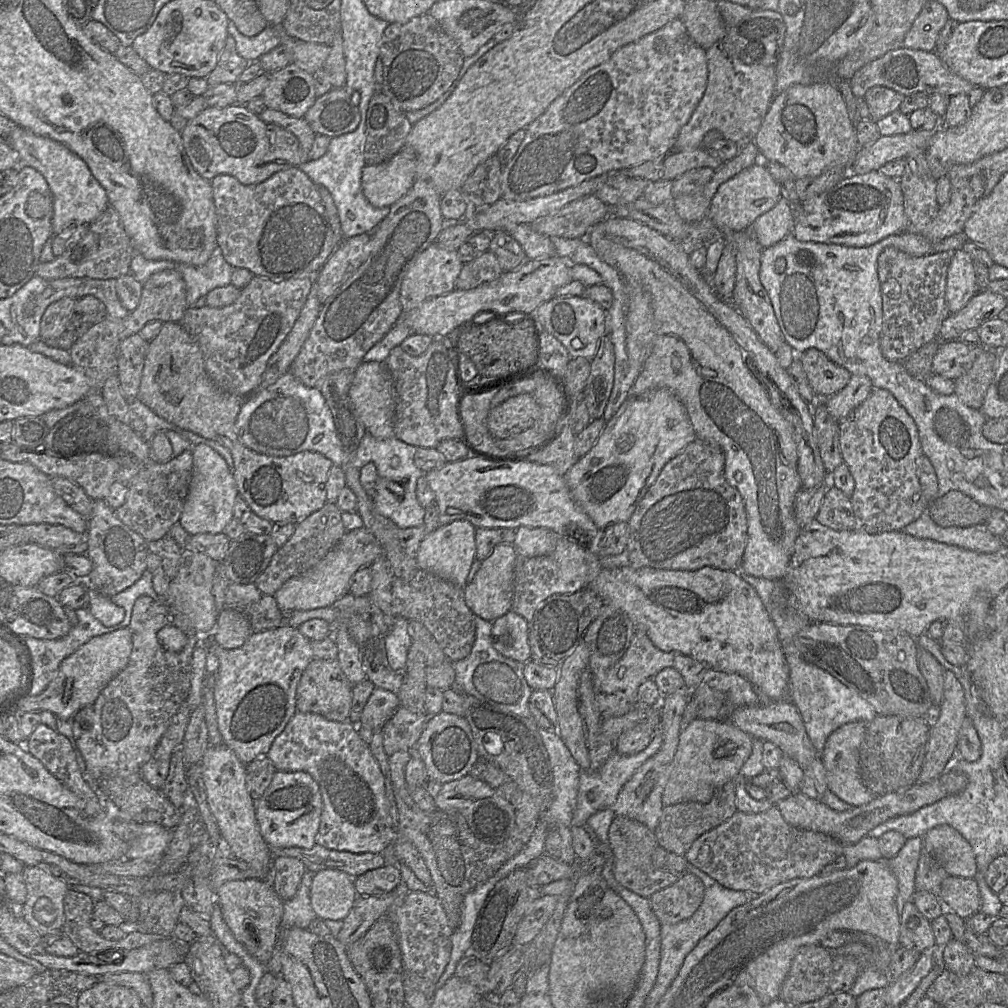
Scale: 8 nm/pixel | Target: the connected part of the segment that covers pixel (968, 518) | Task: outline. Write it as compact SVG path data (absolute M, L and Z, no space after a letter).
M950 491L929 505L930 518L944 528L985 525L991 511L958 491Z

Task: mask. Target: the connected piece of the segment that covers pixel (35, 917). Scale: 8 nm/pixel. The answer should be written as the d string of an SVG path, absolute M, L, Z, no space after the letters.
M25 866L21 874L27 888L23 903L26 922L41 936L60 931L64 924L64 898L70 886L35 866Z

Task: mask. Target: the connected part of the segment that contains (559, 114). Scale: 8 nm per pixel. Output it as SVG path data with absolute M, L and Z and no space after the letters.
M675 19L663 28L649 33L635 42L615 51L610 59L588 70L577 82L558 96L537 119L526 127L526 134L514 157L503 166L501 173L502 197L507 200L525 201L576 186L590 178L619 169L627 169L653 160L675 147L680 129L690 120L707 87L708 67L706 50L696 44L689 35L684 22Z

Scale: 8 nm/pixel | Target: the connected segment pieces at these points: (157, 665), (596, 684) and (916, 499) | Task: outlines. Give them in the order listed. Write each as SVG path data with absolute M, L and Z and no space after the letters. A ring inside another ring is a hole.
M143 595L133 606L128 627L133 646L127 666L104 687L93 704L80 709L70 720L74 739L86 763L86 776L91 782L104 775L128 776L139 773L140 768L153 757L172 717L190 694L192 654L198 644L198 633L190 619L165 600ZM166 625L173 625L188 636L189 641L181 651L170 652L159 642L157 633Z
M633 627L631 643L624 655L603 675L592 677L595 705L602 719L622 716L638 705L637 691L647 679L664 668L676 669L684 679L688 691L694 689L702 678L705 664L677 651L664 652L657 648L642 627Z
M872 388L868 398L838 424L841 457L854 480L850 502L855 530L870 535L902 531L917 520L926 509L926 500L922 495L917 476L917 459L923 453L915 422L890 392Z

